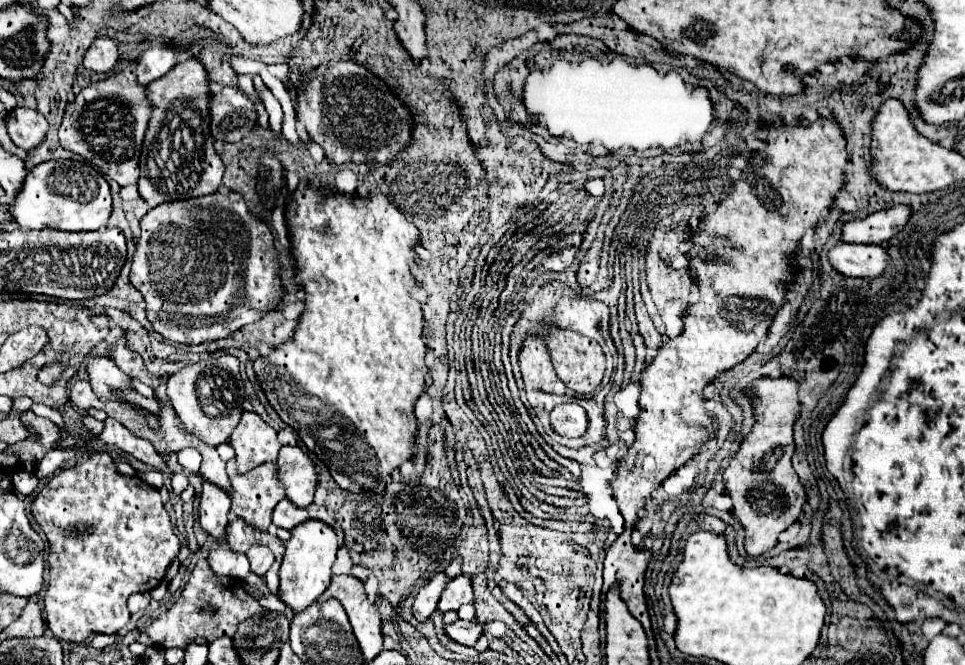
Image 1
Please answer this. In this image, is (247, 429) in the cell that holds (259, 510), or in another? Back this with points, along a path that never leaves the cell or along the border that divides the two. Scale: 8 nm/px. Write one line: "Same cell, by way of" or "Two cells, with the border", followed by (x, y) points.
Two cells, with the border (236, 458), (238, 472), (242, 474), (246, 473), (248, 470), (254, 469), (256, 466), (261, 466), (264, 464), (276, 464)

